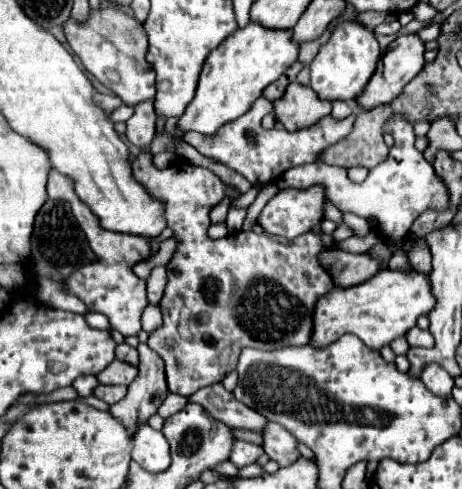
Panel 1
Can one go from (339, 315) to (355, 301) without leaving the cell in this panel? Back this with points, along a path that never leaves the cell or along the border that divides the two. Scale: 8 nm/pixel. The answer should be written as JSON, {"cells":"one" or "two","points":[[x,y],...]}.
{"cells":"one","points":[[346,306]]}

